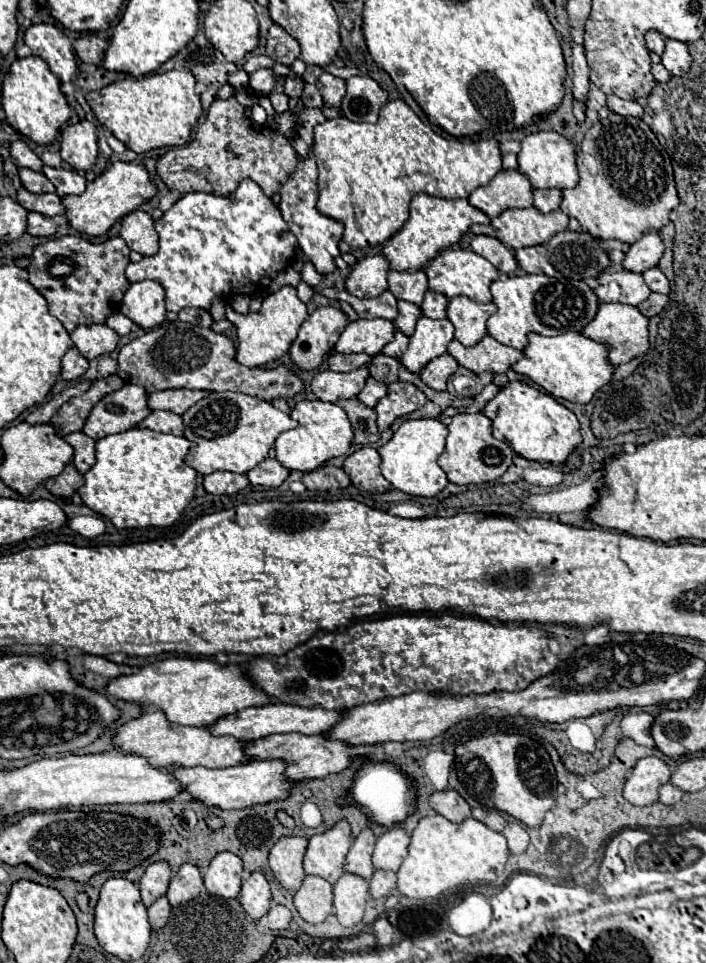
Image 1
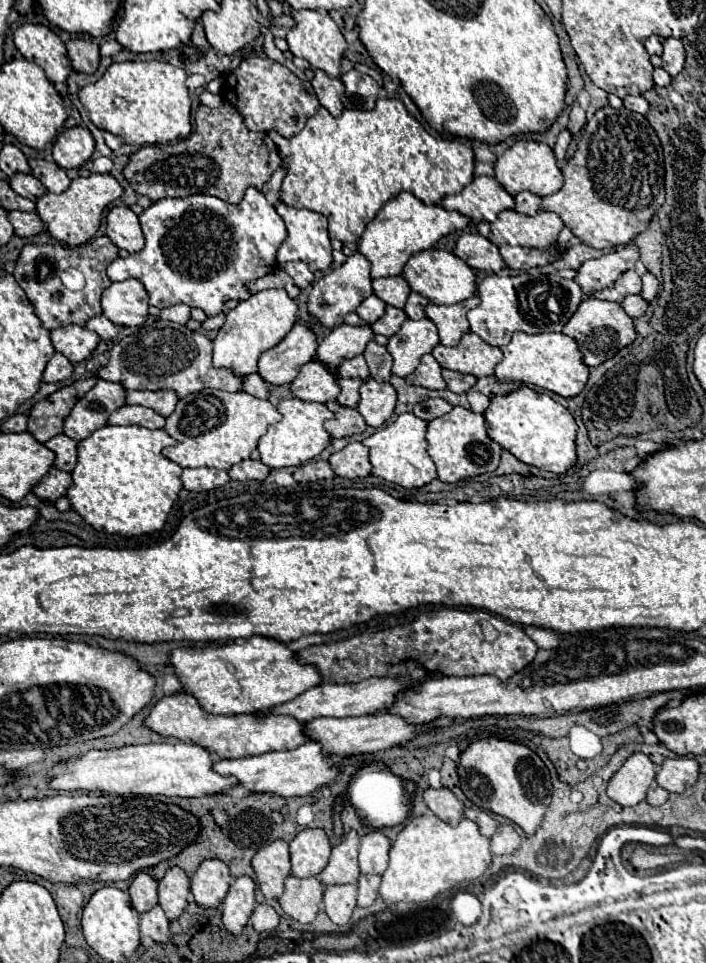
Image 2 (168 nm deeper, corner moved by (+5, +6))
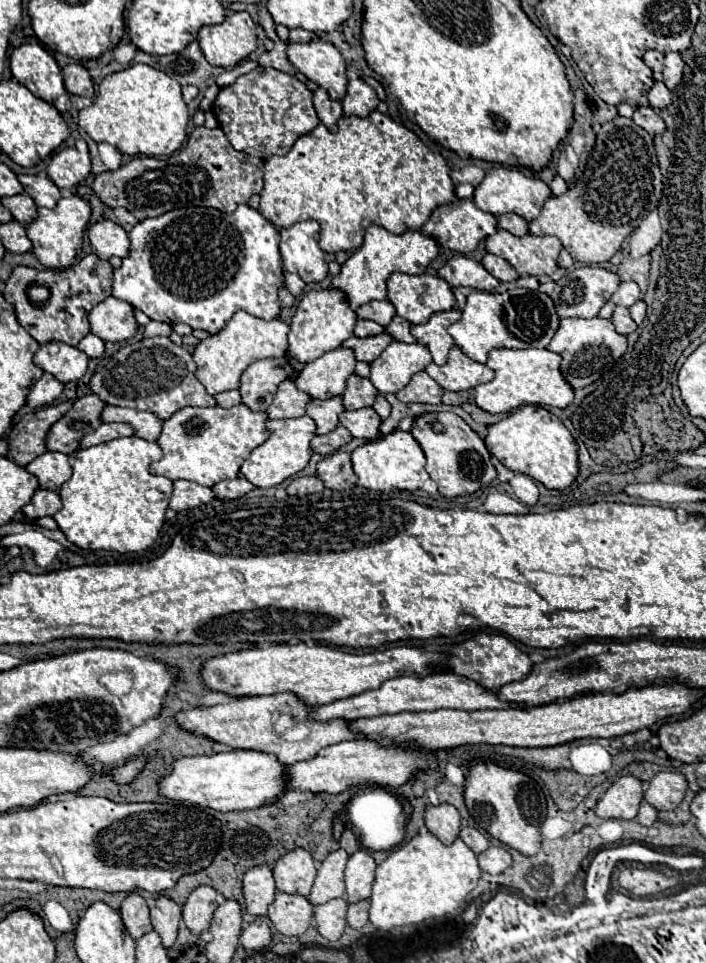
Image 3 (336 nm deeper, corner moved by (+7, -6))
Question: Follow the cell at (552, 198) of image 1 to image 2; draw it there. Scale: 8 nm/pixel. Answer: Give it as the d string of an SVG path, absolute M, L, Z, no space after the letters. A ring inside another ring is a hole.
M522 191L516 195L516 211L524 213L524 215L536 215L540 211L540 203L542 197L540 195L532 195L532 191Z

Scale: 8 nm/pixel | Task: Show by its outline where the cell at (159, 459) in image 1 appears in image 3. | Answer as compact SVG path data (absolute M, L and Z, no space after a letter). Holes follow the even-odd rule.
M134 435L74 451L70 455L70 465L74 473L58 491L62 499L62 509L54 515L54 521L58 523L66 539L84 551L106 549L106 551L118 551L118 553L136 553L136 551L148 549L160 533L160 527L164 523L165 513L172 497L172 481L150 473L150 463L158 461L160 457L162 457L162 451L156 443L144 441Z

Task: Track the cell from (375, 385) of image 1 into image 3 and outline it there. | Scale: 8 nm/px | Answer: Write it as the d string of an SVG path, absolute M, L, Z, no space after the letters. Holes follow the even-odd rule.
M332 397L332 399L312 399L306 405L306 415L316 421L316 435L330 433L332 429L338 427L338 415L344 411L342 407L342 397Z

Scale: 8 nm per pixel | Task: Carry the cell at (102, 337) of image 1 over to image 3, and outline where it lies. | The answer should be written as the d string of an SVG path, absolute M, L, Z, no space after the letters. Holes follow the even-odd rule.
M50 341L40 345L34 355L34 365L38 365L44 373L54 375L60 383L78 381L88 367L88 357L72 345Z

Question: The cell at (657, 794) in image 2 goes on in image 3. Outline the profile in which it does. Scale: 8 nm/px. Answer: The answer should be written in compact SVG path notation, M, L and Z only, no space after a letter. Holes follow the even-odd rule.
M642 801L642 803L640 803L640 811L638 811L638 815L636 815L636 821L638 821L640 825L652 827L654 821L656 821L656 817L658 817L658 811L656 811L652 805L648 805L646 801Z

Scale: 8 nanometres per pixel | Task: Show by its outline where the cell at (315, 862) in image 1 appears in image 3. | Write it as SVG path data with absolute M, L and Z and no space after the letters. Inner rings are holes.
M294 849L274 863L272 875L276 881L276 891L308 895L316 877L316 865L308 851Z

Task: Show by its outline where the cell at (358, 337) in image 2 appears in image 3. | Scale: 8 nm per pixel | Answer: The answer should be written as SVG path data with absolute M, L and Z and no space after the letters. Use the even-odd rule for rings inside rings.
M338 347L308 363L294 377L294 383L314 399L330 399L344 393L346 379L354 373L354 365L354 353L346 347Z

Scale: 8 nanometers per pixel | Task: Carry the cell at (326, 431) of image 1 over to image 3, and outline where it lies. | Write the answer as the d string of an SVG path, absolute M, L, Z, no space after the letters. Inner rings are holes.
M308 415L298 417L298 419L278 419L278 421L268 421L266 429L270 433L270 437L256 447L240 465L240 473L254 485L260 489L268 489L274 485L280 485L284 479L300 473L312 455L310 449L310 439L314 437L316 431L316 423L314 419L310 419Z

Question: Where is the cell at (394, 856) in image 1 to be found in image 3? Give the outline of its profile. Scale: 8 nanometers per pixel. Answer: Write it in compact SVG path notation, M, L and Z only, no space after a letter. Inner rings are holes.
M364 849L350 855L348 865L344 869L346 895L348 895L346 901L348 903L358 903L358 901L370 897L374 871L376 871L376 863Z

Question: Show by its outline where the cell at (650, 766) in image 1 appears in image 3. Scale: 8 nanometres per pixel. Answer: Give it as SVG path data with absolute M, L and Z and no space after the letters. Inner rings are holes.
M624 775L614 781L598 801L596 815L602 819L634 819L642 795L642 783L632 775Z

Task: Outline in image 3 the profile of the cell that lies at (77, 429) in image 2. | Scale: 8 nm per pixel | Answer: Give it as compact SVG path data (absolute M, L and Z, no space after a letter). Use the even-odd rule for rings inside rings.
M86 395L76 399L72 409L50 427L46 435L46 449L64 455L74 453L80 439L100 427L102 409L104 403L98 399L98 395Z

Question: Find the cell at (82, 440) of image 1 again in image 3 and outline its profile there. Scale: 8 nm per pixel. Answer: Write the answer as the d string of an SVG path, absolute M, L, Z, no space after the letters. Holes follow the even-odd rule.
M46 451L38 455L32 463L26 465L26 471L38 479L40 489L58 491L62 483L66 483L72 475L72 467L68 463L68 455Z

